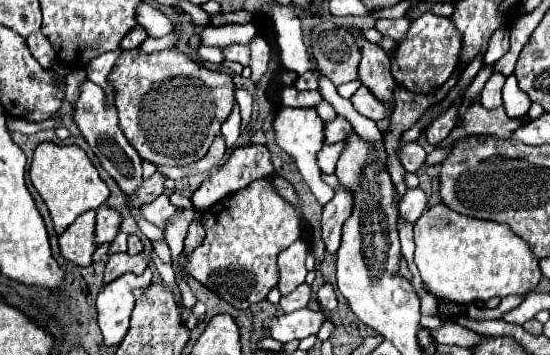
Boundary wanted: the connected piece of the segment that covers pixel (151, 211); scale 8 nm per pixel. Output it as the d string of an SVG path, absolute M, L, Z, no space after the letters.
M165 193L159 195L155 201L139 207L139 215L141 215L143 219L147 219L149 223L153 223L155 227L159 227L159 229L165 229L167 223L169 223L179 211L183 211L183 209L181 209L181 207L175 207Z

